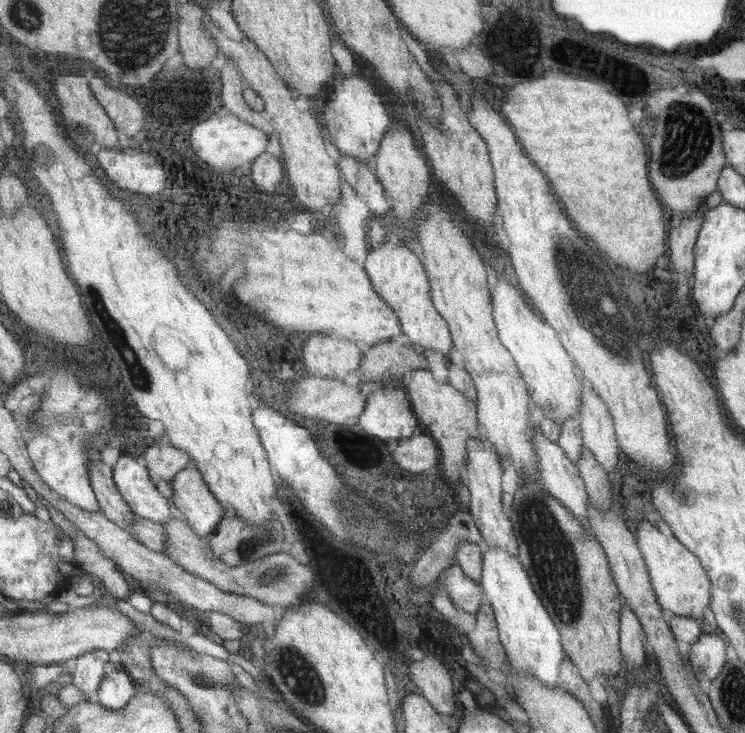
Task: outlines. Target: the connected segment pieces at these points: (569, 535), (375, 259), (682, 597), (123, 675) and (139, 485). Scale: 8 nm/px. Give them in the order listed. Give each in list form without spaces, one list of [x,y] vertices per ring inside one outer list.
[[[533,478],[521,480],[519,490],[515,492],[515,502],[507,512],[513,520],[515,534],[519,538],[521,548],[521,562],[531,574],[531,582],[535,584],[535,592],[543,598],[543,604],[549,608],[551,616],[555,618],[559,630],[563,632],[563,648],[567,648],[569,660],[579,670],[581,678],[589,684],[597,674],[599,676],[613,676],[621,670],[619,664],[619,634],[617,622],[621,616],[621,602],[619,602],[619,588],[613,582],[609,560],[603,554],[603,548],[593,538],[593,534],[565,508],[561,500],[557,500],[545,486]]]
[[[381,240],[381,246],[377,250],[369,250],[365,270],[367,274],[371,274],[371,284],[375,286],[375,292],[383,298],[383,302],[399,312],[403,334],[411,340],[411,344],[417,346],[421,354],[425,350],[439,350],[445,358],[449,358],[449,352],[455,346],[451,336],[451,324],[443,318],[439,308],[435,308],[431,278],[423,268],[421,258],[403,244],[389,244]]]
[[[647,520],[639,522],[637,532],[635,532],[635,540],[637,540],[637,546],[643,554],[657,604],[675,616],[693,618],[693,620],[697,620],[699,626],[705,628],[703,608],[711,606],[711,580],[709,580],[701,560],[691,550],[687,550],[677,538],[665,538],[657,530],[657,526],[649,524]]]
[[[117,666],[117,672],[109,674],[109,678],[101,684],[97,702],[109,710],[123,710],[131,704],[137,692],[139,692],[139,686],[131,678],[131,674],[125,668]]]
[[[125,452],[113,466],[113,470],[119,492],[123,492],[123,498],[129,502],[137,516],[155,520],[159,524],[169,524],[179,516],[175,506],[155,488],[151,470],[147,466],[141,466],[137,458]]]

